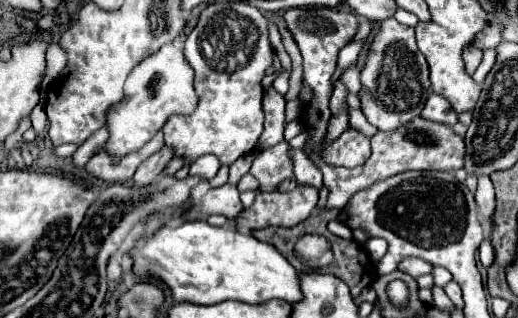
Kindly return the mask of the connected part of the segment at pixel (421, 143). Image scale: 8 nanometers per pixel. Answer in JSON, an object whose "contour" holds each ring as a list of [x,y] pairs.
{"contour":[[[415,117],[409,125],[403,125],[401,129],[393,131],[393,133],[377,133],[371,142],[371,153],[369,159],[361,166],[353,169],[347,169],[343,167],[331,167],[331,165],[325,165],[317,153],[309,153],[305,149],[305,153],[319,165],[319,169],[323,171],[323,177],[325,177],[325,187],[331,189],[329,193],[329,201],[325,203],[323,209],[317,209],[317,213],[323,213],[327,209],[343,209],[345,203],[349,203],[349,199],[353,197],[355,191],[361,191],[361,189],[367,189],[371,187],[373,183],[377,183],[378,180],[388,178],[392,175],[403,173],[403,171],[427,171],[427,169],[439,169],[439,171],[455,171],[459,167],[463,167],[463,155],[465,155],[465,143],[459,135],[453,133],[453,129],[449,125],[437,125],[433,121],[425,121],[421,117]]]}

